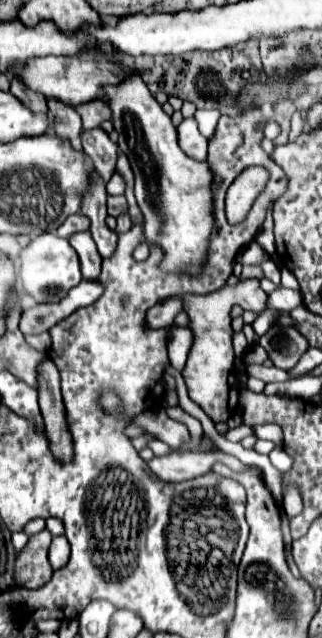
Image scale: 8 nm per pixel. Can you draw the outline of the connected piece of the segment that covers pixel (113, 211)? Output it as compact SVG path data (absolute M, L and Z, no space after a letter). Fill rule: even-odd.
M119 195L119 197L107 197L107 209L109 209L109 215L111 217L119 217L127 211L127 201L125 201L125 195Z

